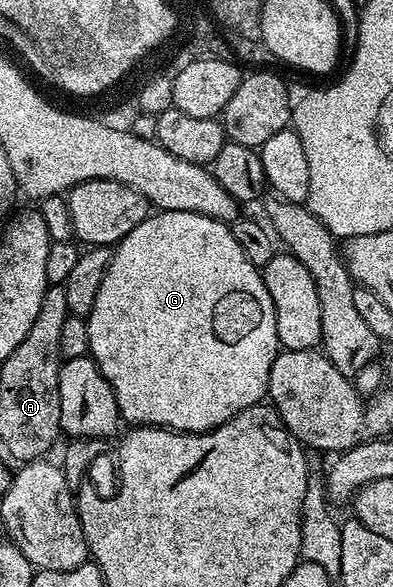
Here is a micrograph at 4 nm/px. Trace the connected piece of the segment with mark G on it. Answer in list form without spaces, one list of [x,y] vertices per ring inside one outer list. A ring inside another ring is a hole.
[[[162,211],[151,213],[139,225],[135,225],[135,229],[131,229],[131,233],[127,233],[127,237],[123,237],[120,243],[112,248],[111,258],[109,260],[109,268],[103,277],[103,285],[99,285],[99,293],[95,297],[95,305],[89,311],[87,316],[89,324],[89,355],[97,363],[97,368],[103,373],[103,377],[107,377],[107,385],[111,385],[111,389],[115,393],[115,401],[121,410],[121,418],[129,425],[144,425],[146,427],[168,427],[171,431],[210,431],[219,425],[223,425],[228,419],[235,418],[240,411],[248,407],[258,406],[266,398],[269,390],[269,378],[271,377],[271,365],[275,361],[275,357],[279,353],[279,344],[277,341],[277,330],[275,329],[275,309],[271,297],[267,293],[267,285],[261,277],[261,272],[255,265],[251,265],[251,261],[247,261],[247,257],[243,254],[243,249],[239,249],[239,241],[235,241],[233,229],[230,224],[221,223],[217,219],[212,219],[206,215],[199,213],[187,213],[186,211]]]

